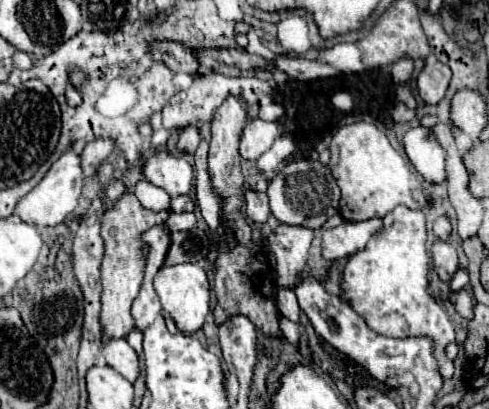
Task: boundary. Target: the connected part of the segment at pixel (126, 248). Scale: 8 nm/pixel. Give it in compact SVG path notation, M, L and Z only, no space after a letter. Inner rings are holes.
M129 190L119 200L105 206L105 212L101 218L101 238L105 240L105 256L101 264L101 282L103 282L101 326L107 336L121 338L133 330L133 318L129 308L141 288L143 268L145 268L145 258L143 258L145 248L139 242L139 234L155 224L163 224L169 218L169 214L171 210L165 210L165 212L145 210L141 202L135 198L135 194Z

